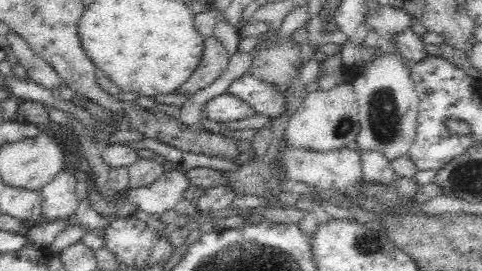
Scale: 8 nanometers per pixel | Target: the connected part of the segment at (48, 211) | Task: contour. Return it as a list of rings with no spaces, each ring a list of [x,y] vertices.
[[[72,170],[59,172],[52,182],[43,186],[40,191],[42,216],[46,220],[58,220],[72,215],[79,206],[80,199],[75,193],[81,179],[74,176]]]

